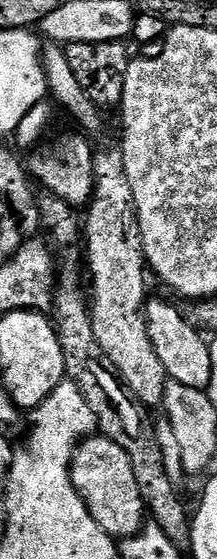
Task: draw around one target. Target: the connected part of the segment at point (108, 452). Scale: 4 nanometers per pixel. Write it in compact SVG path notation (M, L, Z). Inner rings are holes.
M104 436L84 439L73 454L69 475L95 524L99 524L99 528L103 528L103 532L107 532L115 540L134 538L142 526L146 525L145 501L143 496L139 496L139 484L131 468L131 456L127 456L127 452L119 448L119 444Z

